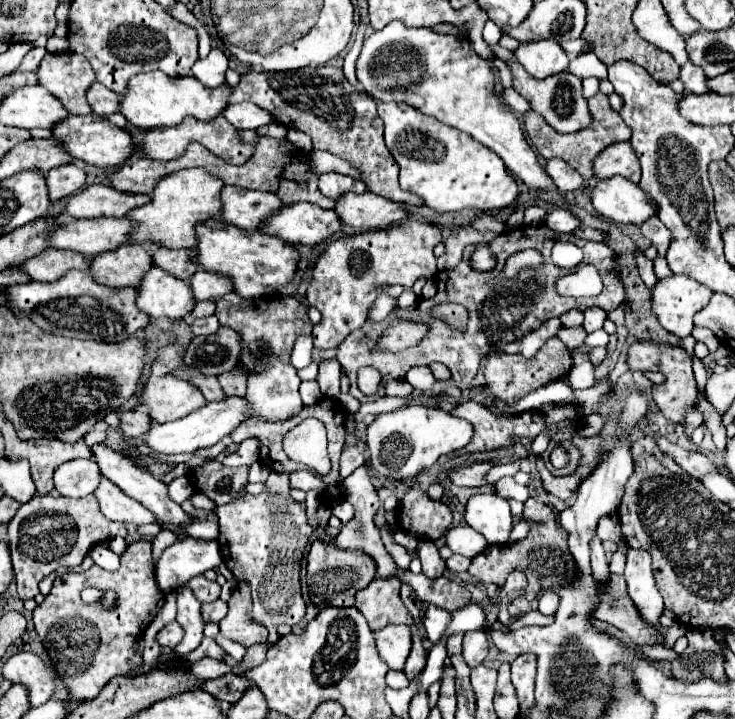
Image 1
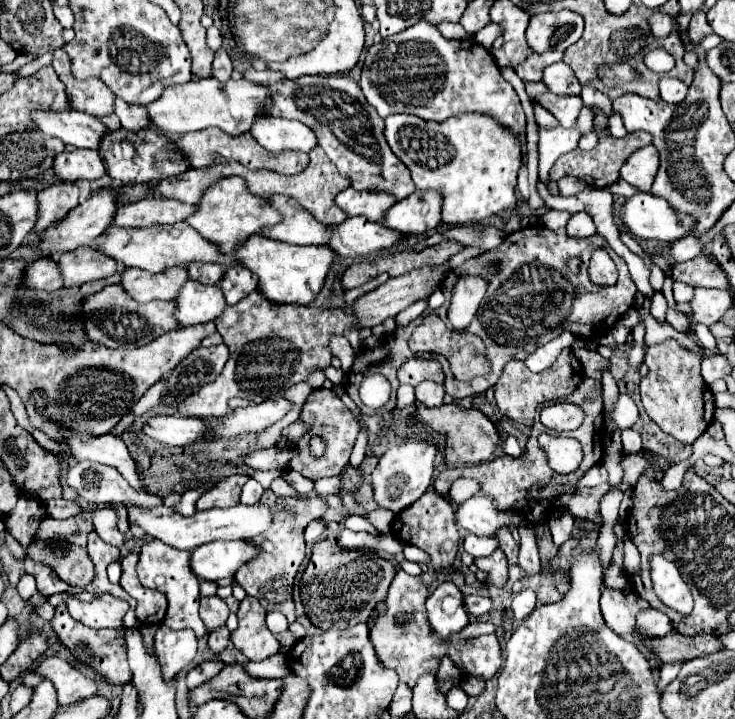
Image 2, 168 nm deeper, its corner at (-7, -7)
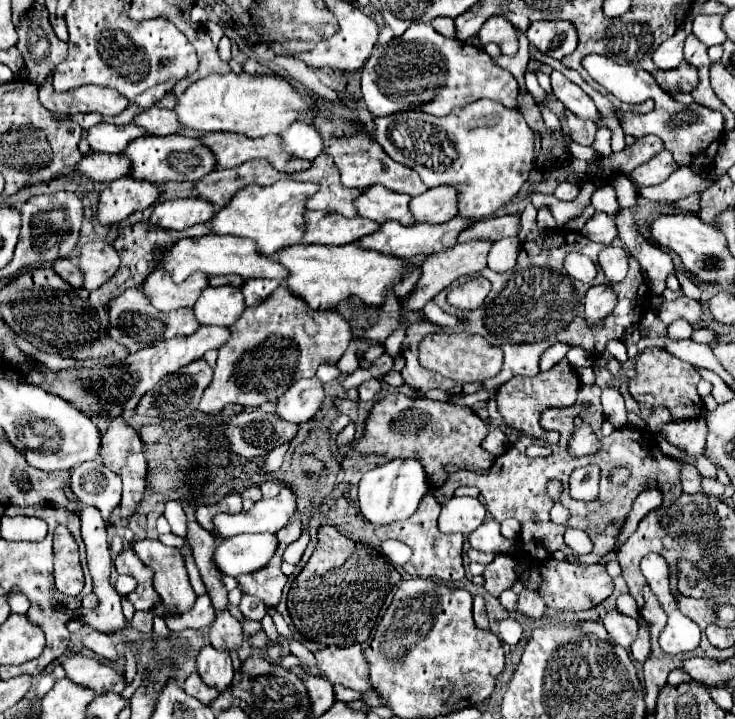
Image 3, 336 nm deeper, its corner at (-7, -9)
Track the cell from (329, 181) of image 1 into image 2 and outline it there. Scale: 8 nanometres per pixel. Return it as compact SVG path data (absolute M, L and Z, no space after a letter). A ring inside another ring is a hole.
M348 187L336 197L336 205L352 215L364 215L370 221L380 221L384 219L384 213L396 203L398 199L384 193L384 191L356 191Z

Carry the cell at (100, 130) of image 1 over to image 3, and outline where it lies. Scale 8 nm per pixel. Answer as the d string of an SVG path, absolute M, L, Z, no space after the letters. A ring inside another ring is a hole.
M144 135L130 141L122 155L130 159L132 165L130 175L134 179L156 183L156 185L166 181L196 181L214 169L212 153L198 139L182 137L182 135L168 135L168 137Z

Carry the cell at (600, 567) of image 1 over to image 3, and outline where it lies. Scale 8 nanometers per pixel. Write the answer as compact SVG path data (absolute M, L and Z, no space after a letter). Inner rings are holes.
M610 609L606 615L604 615L604 627L608 631L608 635L614 639L614 643L622 645L626 651L630 649L630 643L632 639L636 637L636 619L620 613L618 609Z

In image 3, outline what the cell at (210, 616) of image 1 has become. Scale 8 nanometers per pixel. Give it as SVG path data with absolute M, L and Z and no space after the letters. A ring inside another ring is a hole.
M212 645L202 647L198 655L198 673L206 685L214 685L218 691L224 691L234 677L230 653L220 651Z

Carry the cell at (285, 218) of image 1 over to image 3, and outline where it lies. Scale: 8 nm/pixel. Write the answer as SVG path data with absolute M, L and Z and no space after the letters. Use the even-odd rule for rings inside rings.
M452 219L448 223L442 223L442 225L428 225L428 223L422 223L422 225L400 225L400 223L392 223L392 221L386 221L382 223L374 233L370 235L364 235L356 241L356 247L364 247L364 249L372 249L372 251L378 251L378 253L384 253L384 255L392 255L392 257L398 257L398 259L408 259L412 255L418 255L418 253L426 253L426 255L432 255L436 251L444 251L448 247L454 247L456 243L456 237L458 233L468 227L468 223L472 223L470 219Z

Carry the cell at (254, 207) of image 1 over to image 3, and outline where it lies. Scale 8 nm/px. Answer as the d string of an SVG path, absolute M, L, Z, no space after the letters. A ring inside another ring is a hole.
M304 211L304 243L320 243L320 245L346 245L356 239L376 231L378 223L368 221L364 217L346 219L338 213L326 211Z

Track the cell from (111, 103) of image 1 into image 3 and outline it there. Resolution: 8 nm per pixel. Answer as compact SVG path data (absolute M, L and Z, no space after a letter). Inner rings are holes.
M160 107L142 109L140 113L134 115L130 123L146 129L150 135L172 135L180 131L180 121L176 119L176 113Z

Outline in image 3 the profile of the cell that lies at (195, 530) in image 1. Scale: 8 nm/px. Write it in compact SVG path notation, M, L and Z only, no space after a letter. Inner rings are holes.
M282 489L278 497L260 499L250 511L236 515L220 513L214 521L214 539L222 541L240 533L278 533L296 511L296 495L292 489Z

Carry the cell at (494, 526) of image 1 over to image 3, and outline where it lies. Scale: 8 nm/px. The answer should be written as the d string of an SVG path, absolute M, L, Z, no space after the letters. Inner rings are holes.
M452 497L438 517L438 529L442 533L470 535L484 523L486 507L476 497Z

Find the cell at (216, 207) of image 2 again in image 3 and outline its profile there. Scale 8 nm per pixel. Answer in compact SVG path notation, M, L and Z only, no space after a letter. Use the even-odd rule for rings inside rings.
M278 181L272 187L260 185L246 185L222 207L214 213L214 217L206 223L208 229L216 235L238 235L250 237L256 243L260 255L270 257L272 253L280 251L282 247L296 245L302 241L304 231L304 203L306 199L316 193L314 183L298 183L298 181Z

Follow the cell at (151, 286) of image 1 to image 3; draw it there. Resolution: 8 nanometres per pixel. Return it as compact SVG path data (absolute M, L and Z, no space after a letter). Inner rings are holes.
M206 287L198 297L194 309L196 321L200 325L224 325L230 327L244 311L244 297L238 287Z

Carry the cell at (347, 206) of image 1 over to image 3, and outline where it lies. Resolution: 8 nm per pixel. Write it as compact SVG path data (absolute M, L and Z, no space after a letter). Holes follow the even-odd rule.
M436 187L412 197L410 213L414 223L446 223L456 215L456 191L452 187Z

